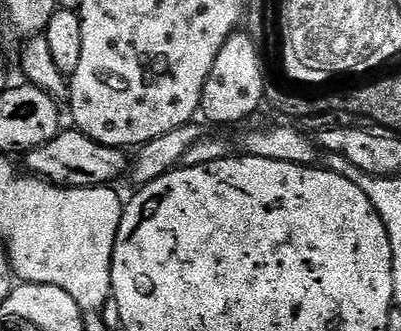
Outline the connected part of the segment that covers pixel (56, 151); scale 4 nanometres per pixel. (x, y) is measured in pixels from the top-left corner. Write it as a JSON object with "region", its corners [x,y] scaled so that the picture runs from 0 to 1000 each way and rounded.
{"region":[[[157,387],[137,420],[110,441],[87,444],[62,465],[67,502],[90,538],[110,538],[135,562],[277,562],[322,514],[322,465],[314,450],[292,441],[242,435],[200,393]]]}

